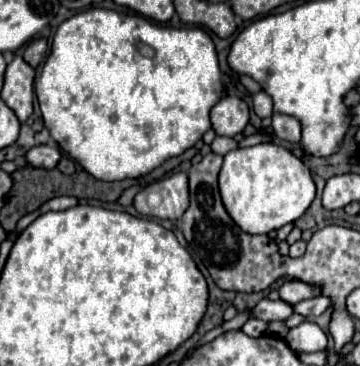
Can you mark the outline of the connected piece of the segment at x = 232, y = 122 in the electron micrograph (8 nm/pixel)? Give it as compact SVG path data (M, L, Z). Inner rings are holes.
M225 96L211 110L211 124L219 136L235 136L249 124L249 106L237 96Z

